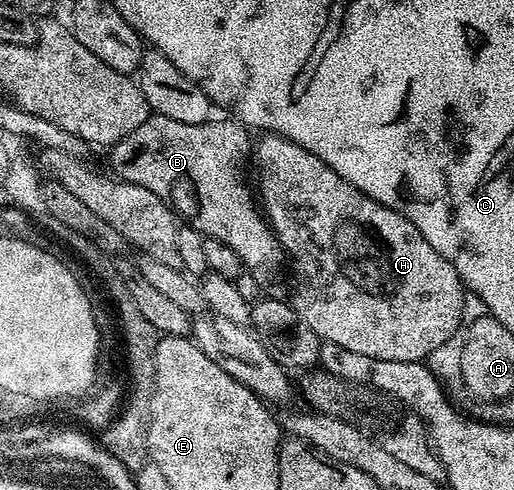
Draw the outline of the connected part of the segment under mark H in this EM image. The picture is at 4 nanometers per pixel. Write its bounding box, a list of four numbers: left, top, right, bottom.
[256,134,468,362]

